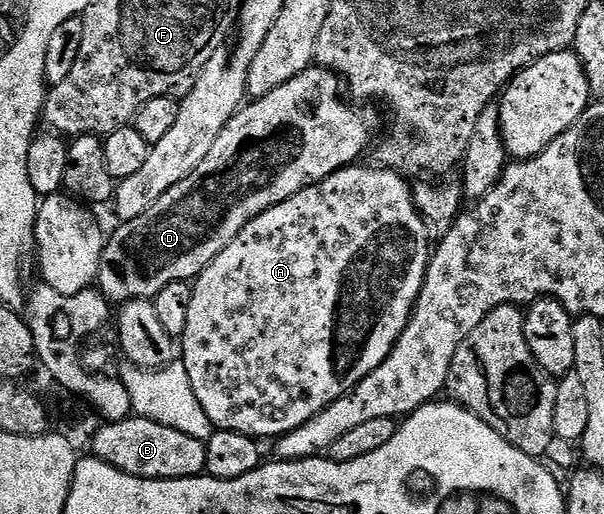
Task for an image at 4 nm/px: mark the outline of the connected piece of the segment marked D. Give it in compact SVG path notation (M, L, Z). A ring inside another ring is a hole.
M311 65L304 73L292 77L292 81L284 81L284 85L280 85L280 89L274 89L272 93L239 107L238 112L228 121L228 125L224 125L220 137L216 137L216 145L212 145L208 157L204 157L204 161L200 161L200 165L196 165L196 169L192 173L188 173L188 177L184 177L184 181L172 185L172 189L168 189L168 193L164 193L164 197L160 197L160 201L156 201L144 213L140 213L140 217L125 220L118 225L122 227L116 228L114 236L111 234L105 240L102 253L104 262L96 282L102 294L114 305L130 303L133 299L153 300L154 296L160 293L160 289L164 289L164 285L172 285L178 279L187 281L197 279L198 274L204 269L208 269L208 265L212 265L212 261L216 261L216 257L225 247L232 245L232 241L240 233L240 229L244 229L244 225L248 225L248 221L252 221L256 217L260 217L260 213L280 205L280 201L288 201L288 197L296 197L296 193L300 193L305 187L316 185L327 179L332 173L357 164L361 160L358 158L369 149L370 142L374 139L374 130L378 127L378 115L374 111L361 111L360 108L353 107L353 105L358 106L353 102L345 103L342 100L342 91L344 95L344 83L339 76L329 71L327 67Z

